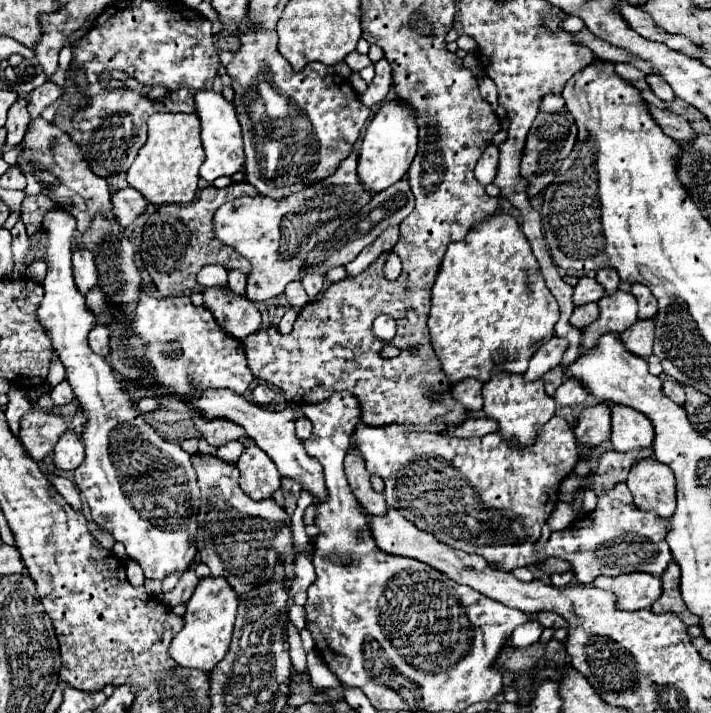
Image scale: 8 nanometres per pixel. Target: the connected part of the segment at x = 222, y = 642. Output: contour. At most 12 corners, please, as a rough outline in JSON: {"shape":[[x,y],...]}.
{"shape":[[204,577],[170,645],[180,665],[210,673],[226,655],[238,595]]}

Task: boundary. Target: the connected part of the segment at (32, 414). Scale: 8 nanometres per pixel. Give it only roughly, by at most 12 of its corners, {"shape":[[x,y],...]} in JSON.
{"shape":[[32,409],[20,441],[34,461],[52,455],[68,429],[60,415]]}

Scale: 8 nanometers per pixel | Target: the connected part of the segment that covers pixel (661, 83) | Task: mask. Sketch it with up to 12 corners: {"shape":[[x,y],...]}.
{"shape":[[646,75],[650,89],[672,103],[676,95],[672,87],[656,75]]}

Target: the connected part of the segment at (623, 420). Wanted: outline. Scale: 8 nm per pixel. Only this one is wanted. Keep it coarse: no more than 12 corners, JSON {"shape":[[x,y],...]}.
{"shape":[[624,405],[612,409],[614,451],[654,443],[652,421]]}

